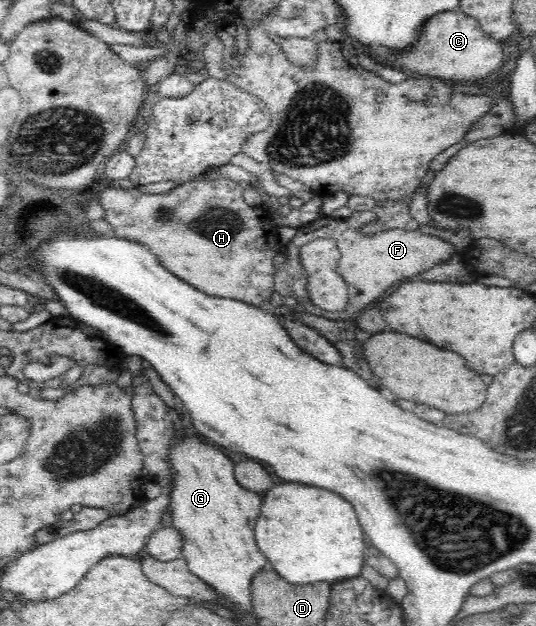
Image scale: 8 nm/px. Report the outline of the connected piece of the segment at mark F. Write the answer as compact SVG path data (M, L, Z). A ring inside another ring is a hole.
M355 211L347 219L333 218L323 215L315 222L305 227L298 228L295 237L285 246L288 253L285 263L276 269L274 279L274 291L280 293L284 298L296 297L307 301L305 307L307 312L330 319L331 321L353 320L358 314L369 307L375 299L379 299L387 287L391 287L397 281L413 280L421 272L431 269L435 263L449 259L455 253L454 246L437 236L420 233L418 230L404 230L401 228L386 229L374 234L363 234L361 227L378 219L374 211ZM317 238L331 238L336 241L340 251L337 271L344 277L349 290L349 299L345 311L325 311L315 307L306 289L307 272L300 262L300 249L311 240Z

